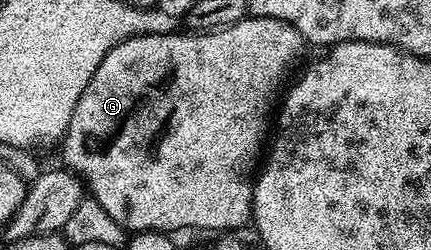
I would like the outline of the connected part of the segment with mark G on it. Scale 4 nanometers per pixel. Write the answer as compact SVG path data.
M248 16L236 24L227 24L211 32L195 30L177 30L158 34L151 32L145 36L132 36L128 40L118 42L102 58L94 78L82 90L82 98L78 98L78 106L74 106L74 114L70 118L70 126L62 137L64 145L60 148L63 167L75 172L86 185L87 191L100 203L102 210L114 218L129 233L134 232L166 232L176 234L179 228L209 228L215 234L228 234L240 230L252 218L252 185L258 172L260 143L264 135L269 135L270 125L274 120L274 109L281 95L280 83L289 79L288 71L292 63L300 56L300 47L305 47L306 41L300 37L298 30L278 18L258 18Z

